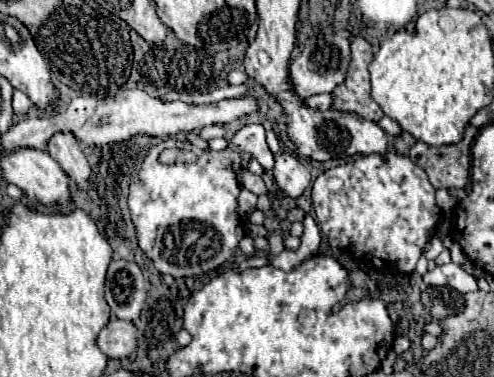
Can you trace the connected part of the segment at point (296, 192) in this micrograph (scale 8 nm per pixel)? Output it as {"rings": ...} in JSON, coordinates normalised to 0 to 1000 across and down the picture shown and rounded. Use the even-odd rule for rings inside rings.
{"rings":[[[581,403],[557,414],[553,472],[557,472],[561,493],[569,499],[569,509],[589,525],[605,525],[630,483],[626,451],[597,414],[589,414]]]}

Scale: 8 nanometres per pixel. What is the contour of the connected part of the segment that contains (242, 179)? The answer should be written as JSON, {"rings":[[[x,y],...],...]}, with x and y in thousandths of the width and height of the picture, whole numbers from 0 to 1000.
{"rings":[[[484,446],[480,451],[480,477],[484,477],[484,488],[492,493],[492,499],[500,499],[504,509],[512,509],[512,515],[540,515],[540,499],[536,499],[536,483],[532,483],[532,472],[528,467],[520,467],[520,462],[512,462],[512,456],[504,456],[500,446]]]}

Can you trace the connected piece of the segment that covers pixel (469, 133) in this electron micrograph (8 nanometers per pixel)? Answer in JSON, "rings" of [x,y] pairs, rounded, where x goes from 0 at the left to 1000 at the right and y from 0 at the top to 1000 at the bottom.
{"rings":[[[949,329],[941,340],[941,361],[933,377],[913,387],[868,387],[860,377],[844,377],[828,419],[860,446],[868,483],[881,499],[941,499],[949,483],[949,446],[953,446],[953,387],[966,361],[966,340]]]}

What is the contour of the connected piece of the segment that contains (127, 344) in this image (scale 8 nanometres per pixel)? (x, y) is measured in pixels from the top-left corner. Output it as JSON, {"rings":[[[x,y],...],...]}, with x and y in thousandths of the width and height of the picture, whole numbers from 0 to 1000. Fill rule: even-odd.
{"rings":[[[225,844],[225,854],[200,881],[196,918],[217,950],[257,950],[277,918],[273,865],[253,849]]]}

